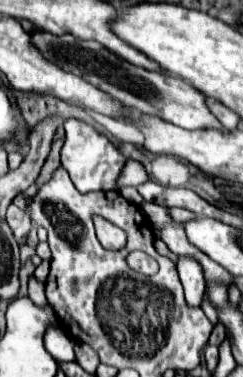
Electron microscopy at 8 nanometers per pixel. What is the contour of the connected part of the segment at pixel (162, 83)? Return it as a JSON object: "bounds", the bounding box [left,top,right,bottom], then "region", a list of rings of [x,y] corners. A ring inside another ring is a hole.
{"bounds":[30,30,222,130],"region":[[[34,30],[34,32],[30,32],[30,40],[34,42],[34,46],[40,50],[40,54],[46,60],[60,66],[66,72],[72,72],[72,74],[84,78],[86,82],[94,84],[102,92],[110,94],[122,106],[132,108],[134,112],[158,116],[158,118],[162,118],[174,126],[186,128],[186,130],[198,130],[198,128],[222,130],[218,120],[214,120],[214,116],[210,116],[210,110],[206,108],[206,102],[204,102],[206,98],[196,88],[192,88],[190,84],[186,84],[180,78],[138,68],[138,66],[122,60],[120,56],[116,56],[114,52],[104,48],[102,44],[78,40],[72,34],[54,36],[46,30]]]}

